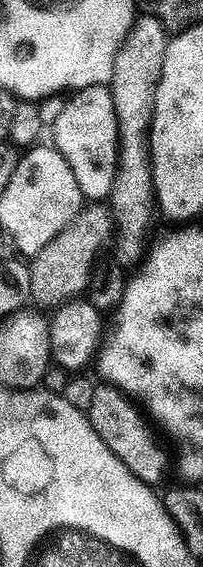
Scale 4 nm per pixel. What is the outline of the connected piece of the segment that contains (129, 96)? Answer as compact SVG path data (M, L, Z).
M139 16L131 23L131 29L128 30L121 48L115 53L109 89L115 109L115 119L119 125L119 156L109 195L109 209L114 242L119 237L115 242L113 254L123 264L138 263L148 241L147 229L151 226L151 206L153 210L153 201L156 199L155 183L151 181L149 135L168 41L168 31L164 30L157 19Z

